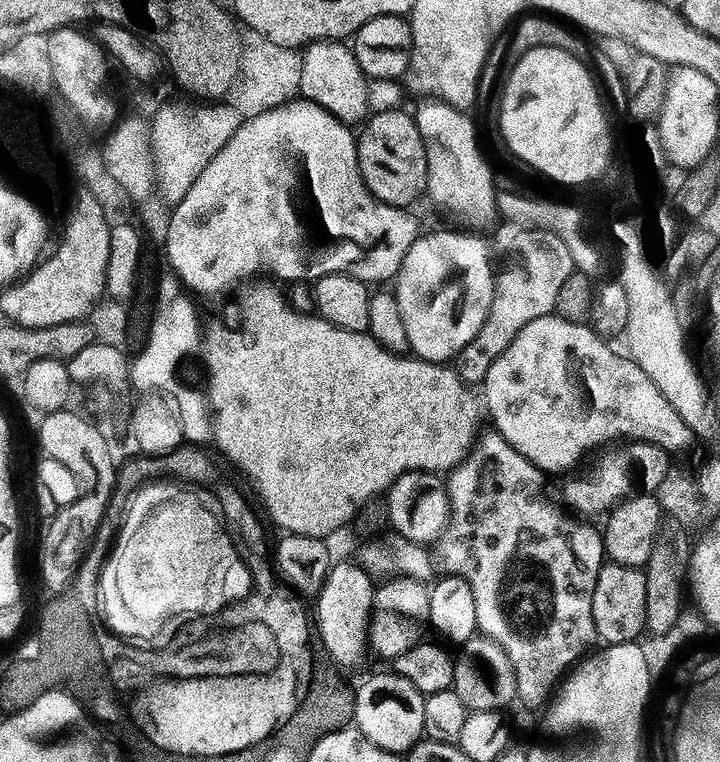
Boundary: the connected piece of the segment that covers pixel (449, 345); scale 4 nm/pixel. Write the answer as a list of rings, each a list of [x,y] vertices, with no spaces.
[[[429,234],[402,258],[394,277],[394,307],[421,361],[447,365],[484,325],[493,279],[493,265],[484,254],[485,249],[476,243]]]

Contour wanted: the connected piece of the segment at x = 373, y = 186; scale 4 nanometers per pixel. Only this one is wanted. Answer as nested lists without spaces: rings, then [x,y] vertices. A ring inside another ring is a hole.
[[[396,106],[367,113],[355,125],[352,149],[366,190],[370,190],[370,194],[386,206],[412,210],[424,199],[424,137],[418,124],[416,128],[415,122],[406,113]]]

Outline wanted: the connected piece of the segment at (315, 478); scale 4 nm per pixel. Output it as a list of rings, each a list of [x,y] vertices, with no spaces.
[[[236,288],[233,292],[228,292],[224,296],[224,300],[228,304],[232,304],[228,309],[224,309],[220,304],[208,304],[204,309],[195,313],[194,319],[196,321],[196,359],[194,361],[194,368],[200,371],[200,380],[198,376],[198,391],[200,394],[200,402],[202,405],[202,411],[204,413],[204,424],[206,427],[206,444],[209,444],[226,463],[232,467],[232,472],[245,484],[246,487],[252,491],[251,499],[257,500],[260,503],[259,511],[262,513],[263,519],[269,524],[272,523],[274,527],[280,532],[285,532],[285,537],[295,538],[298,540],[310,540],[313,542],[323,541],[323,536],[328,536],[348,515],[350,517],[361,507],[362,501],[365,498],[371,497],[372,491],[375,488],[383,489],[385,485],[389,483],[397,474],[407,469],[419,469],[421,466],[434,466],[430,464],[436,464],[443,456],[451,457],[453,453],[457,451],[458,445],[465,439],[466,429],[469,427],[468,424],[468,404],[464,401],[466,398],[465,393],[457,387],[455,381],[452,380],[451,375],[442,373],[440,370],[428,370],[432,372],[423,372],[422,369],[409,366],[407,363],[400,363],[397,360],[392,360],[389,356],[379,348],[375,340],[368,336],[355,336],[352,332],[348,332],[342,326],[338,326],[331,320],[330,317],[325,316],[323,311],[317,310],[315,307],[307,304],[301,304],[299,299],[291,298],[292,300],[283,300],[280,296],[275,296],[272,292],[256,292],[253,296],[248,296],[248,292],[244,288]]]

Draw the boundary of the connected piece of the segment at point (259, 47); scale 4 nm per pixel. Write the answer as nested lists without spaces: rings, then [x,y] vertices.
[[[252,30],[244,40],[243,48],[238,60],[240,78],[233,105],[239,110],[242,118],[254,117],[281,103],[283,99],[290,98],[299,93],[300,77],[302,71],[302,53],[294,48],[282,47],[269,42],[268,38]]]

